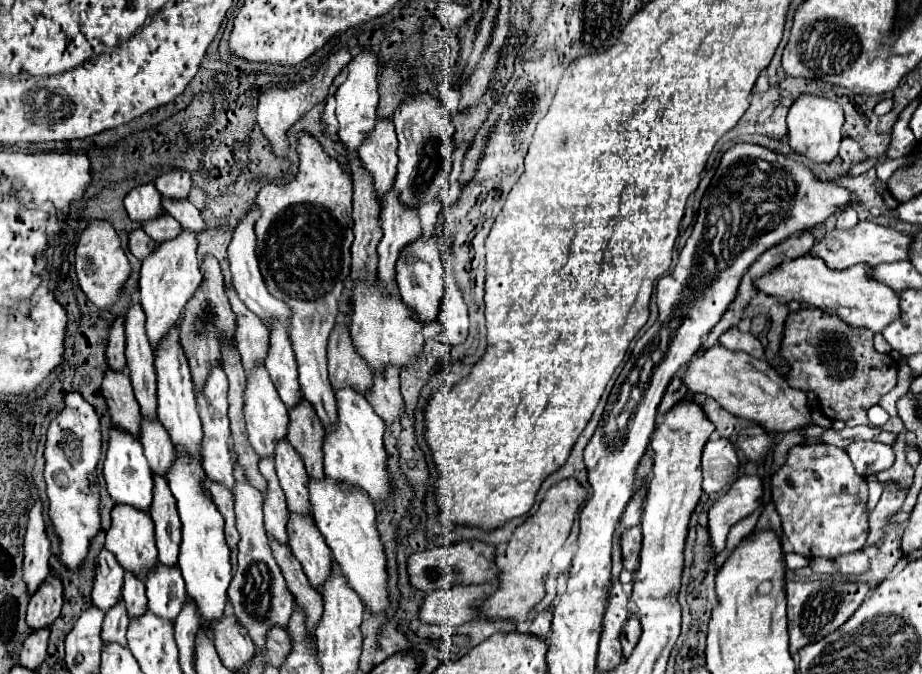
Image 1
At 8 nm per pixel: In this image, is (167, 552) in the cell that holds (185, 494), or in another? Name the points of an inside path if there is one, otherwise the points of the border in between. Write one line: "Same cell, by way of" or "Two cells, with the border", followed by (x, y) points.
Two cells, with the border (165, 476), (174, 495), (175, 503), (177, 503), (177, 511), (182, 523), (182, 541), (177, 565)

